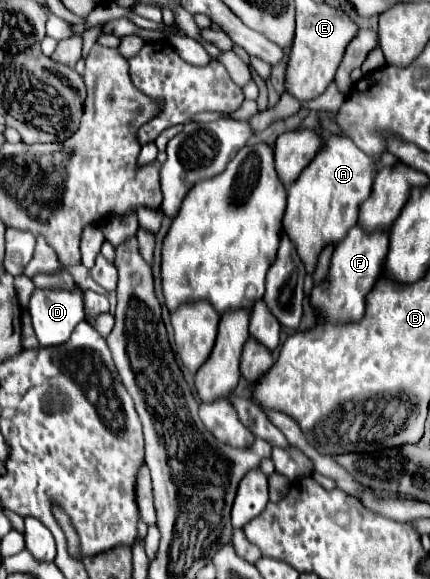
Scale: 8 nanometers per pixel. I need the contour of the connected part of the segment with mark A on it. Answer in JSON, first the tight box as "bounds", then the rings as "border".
{"bounds":[283,135,375,273],"border":[[[331,135],[315,161],[303,169],[287,189],[287,211],[283,227],[307,273],[313,273],[317,259],[327,245],[337,245],[359,221],[359,207],[369,197],[375,179],[371,157],[367,157],[349,137]]]}

